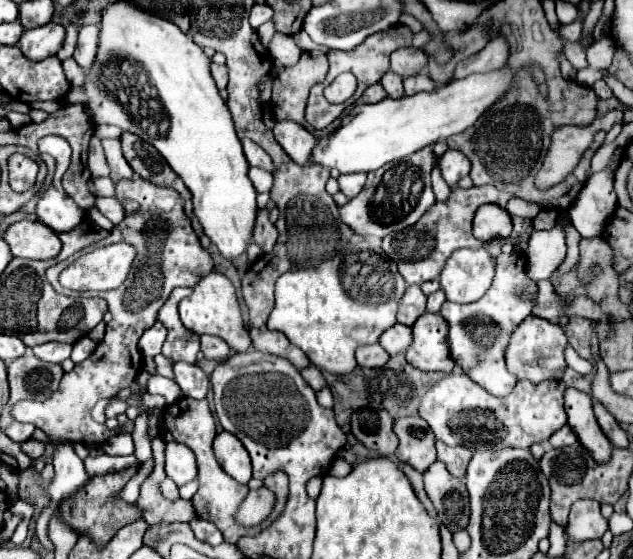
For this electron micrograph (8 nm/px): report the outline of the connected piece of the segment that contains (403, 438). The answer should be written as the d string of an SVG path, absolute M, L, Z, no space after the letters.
M407 416L395 420L393 432L399 438L399 446L395 456L403 462L413 466L419 472L425 472L435 460L435 434L429 430L429 424L419 416Z

